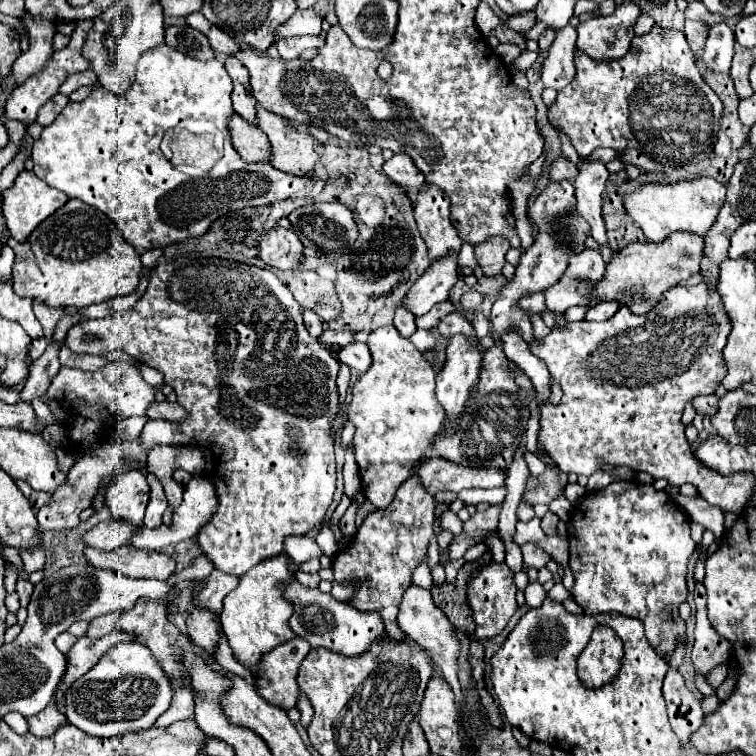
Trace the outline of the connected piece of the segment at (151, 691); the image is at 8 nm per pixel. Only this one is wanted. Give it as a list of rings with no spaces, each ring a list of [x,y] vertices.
[[[121,642],[107,650],[101,660],[81,678],[77,678],[65,694],[67,722],[89,736],[111,738],[121,732],[145,730],[171,706],[173,690],[159,662],[139,642]]]

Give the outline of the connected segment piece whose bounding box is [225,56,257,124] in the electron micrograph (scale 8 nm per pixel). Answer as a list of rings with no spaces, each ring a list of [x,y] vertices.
[[[229,56],[225,60],[225,68],[233,80],[233,108],[235,108],[235,112],[241,114],[247,122],[257,124],[257,120],[255,120],[255,102],[257,100],[251,94],[249,74],[247,74],[245,66],[241,66],[235,56]]]

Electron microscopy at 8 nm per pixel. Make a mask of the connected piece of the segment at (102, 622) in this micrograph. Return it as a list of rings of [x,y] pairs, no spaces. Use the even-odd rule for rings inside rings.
[[[105,614],[105,616],[93,618],[89,622],[89,628],[87,628],[85,636],[89,636],[89,638],[101,638],[101,636],[109,634],[117,626],[117,618],[119,618],[119,614]]]

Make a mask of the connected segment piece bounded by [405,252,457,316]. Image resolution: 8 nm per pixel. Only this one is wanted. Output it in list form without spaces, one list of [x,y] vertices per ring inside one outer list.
[[[457,252],[431,262],[429,270],[425,270],[425,274],[407,292],[405,306],[415,316],[421,316],[429,312],[437,302],[445,302],[455,282],[457,282]]]

